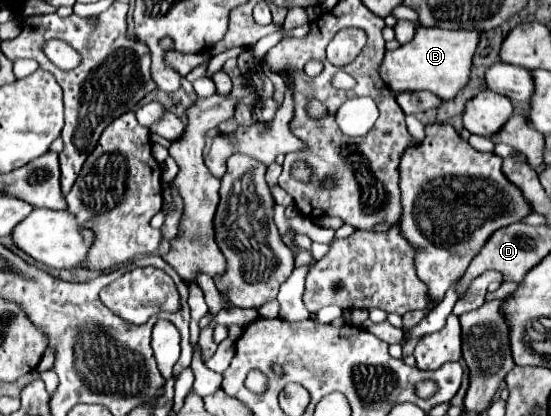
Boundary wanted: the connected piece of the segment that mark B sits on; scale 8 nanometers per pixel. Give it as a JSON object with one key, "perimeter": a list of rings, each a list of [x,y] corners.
{"perimeter":[[[418,27],[412,41],[400,45],[394,51],[386,51],[380,63],[380,77],[392,93],[400,91],[430,91],[440,99],[452,99],[466,83],[470,75],[472,55],[476,51],[478,31],[448,31]]]}

